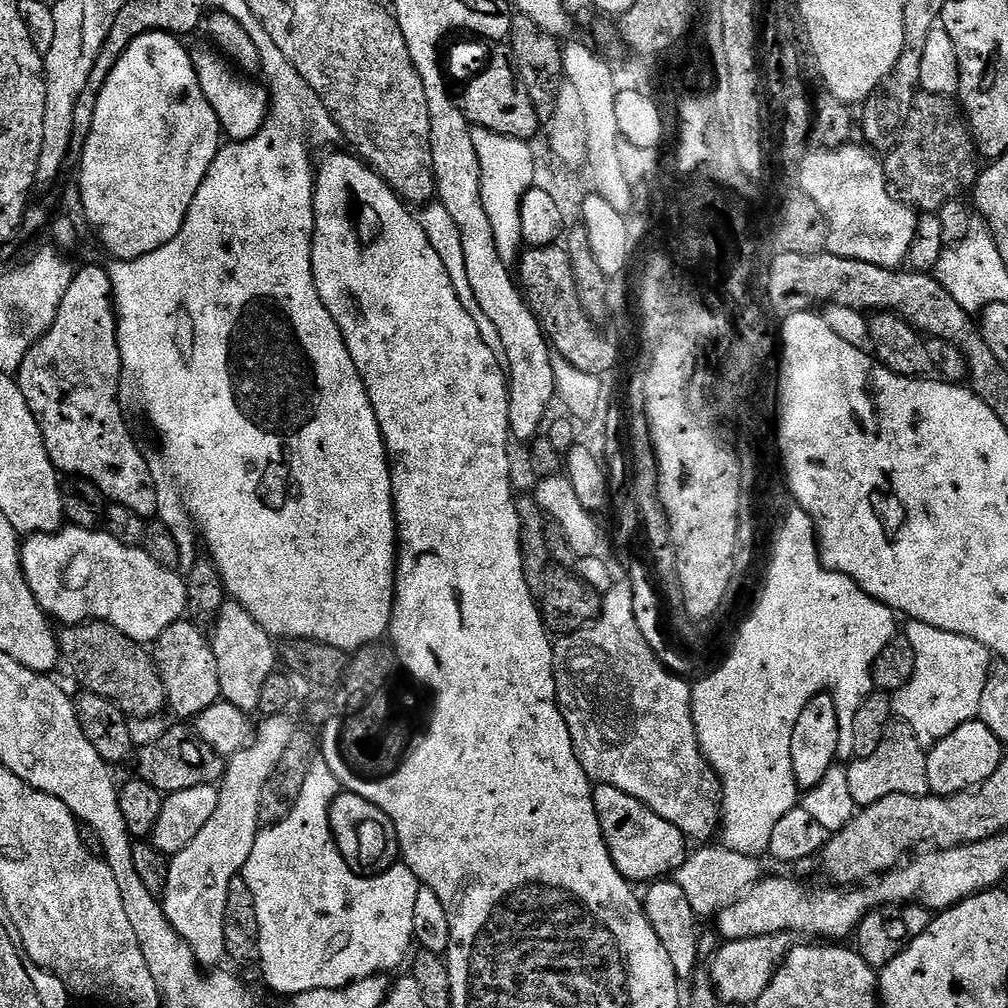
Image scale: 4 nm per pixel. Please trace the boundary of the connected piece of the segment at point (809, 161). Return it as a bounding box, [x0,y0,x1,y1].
[798,142,917,268]

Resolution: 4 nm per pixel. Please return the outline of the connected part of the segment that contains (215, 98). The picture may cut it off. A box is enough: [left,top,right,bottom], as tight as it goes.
[190,47,268,142]

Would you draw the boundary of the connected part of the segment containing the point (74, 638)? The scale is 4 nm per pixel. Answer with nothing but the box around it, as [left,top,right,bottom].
[57,621,168,718]

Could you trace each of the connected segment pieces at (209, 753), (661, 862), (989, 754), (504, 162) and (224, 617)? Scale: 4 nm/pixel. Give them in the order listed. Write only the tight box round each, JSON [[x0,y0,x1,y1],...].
[[134,727,226,794],[592,784,689,882],[926,718,1006,796],[472,126,535,266],[210,602,278,713]]

